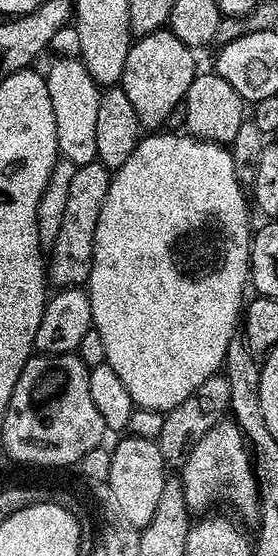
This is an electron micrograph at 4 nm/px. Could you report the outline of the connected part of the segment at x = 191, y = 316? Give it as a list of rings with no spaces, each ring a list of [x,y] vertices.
[[[162,132],[144,135],[133,154],[129,154],[129,162],[114,169],[109,194],[105,194],[105,206],[101,206],[101,218],[97,218],[93,262],[85,291],[91,300],[91,323],[97,334],[101,334],[101,342],[105,342],[105,363],[113,368],[123,387],[128,390],[134,407],[166,414],[172,408],[181,406],[181,402],[185,402],[185,398],[189,398],[189,394],[193,394],[201,382],[216,375],[224,367],[227,347],[241,324],[241,313],[245,308],[243,291],[249,288],[253,212],[249,207],[248,193],[237,178],[231,153],[224,145],[210,144],[207,140],[197,140],[186,134],[174,136],[171,132]]]

